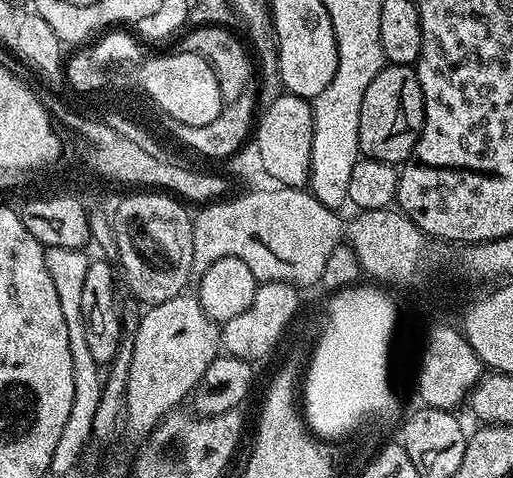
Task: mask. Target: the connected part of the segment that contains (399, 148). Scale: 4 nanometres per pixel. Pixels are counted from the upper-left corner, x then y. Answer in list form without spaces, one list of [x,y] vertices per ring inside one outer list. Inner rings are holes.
[[[387,63],[382,66],[380,75],[368,83],[368,91],[364,91],[364,100],[360,103],[358,152],[363,158],[387,161],[392,166],[405,163],[416,147],[423,123],[424,99],[417,68]]]

